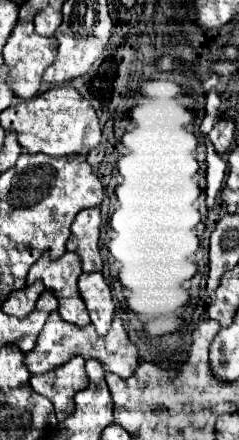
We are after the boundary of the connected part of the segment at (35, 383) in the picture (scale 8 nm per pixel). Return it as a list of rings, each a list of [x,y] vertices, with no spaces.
[[[78,356],[70,360],[70,364],[54,368],[54,372],[46,372],[42,376],[32,376],[30,386],[34,392],[42,394],[54,404],[56,418],[62,422],[70,412],[74,412],[74,394],[86,388],[88,376],[84,370],[84,360]]]

